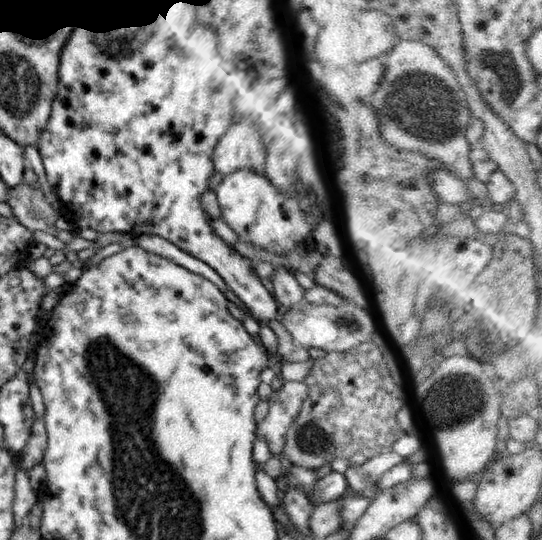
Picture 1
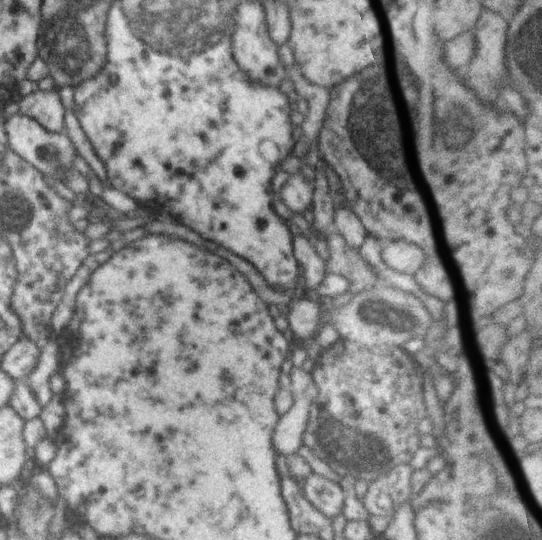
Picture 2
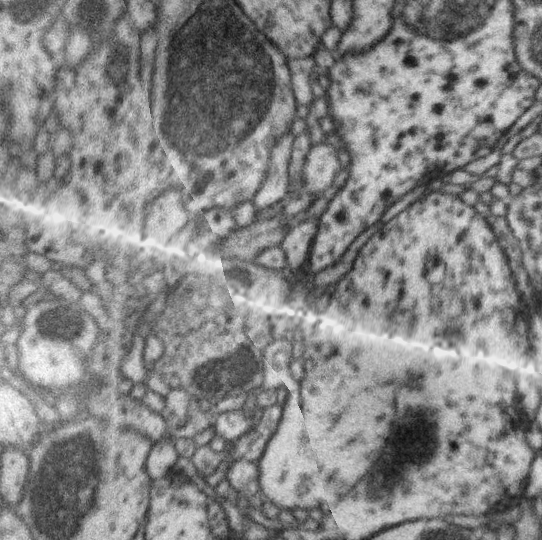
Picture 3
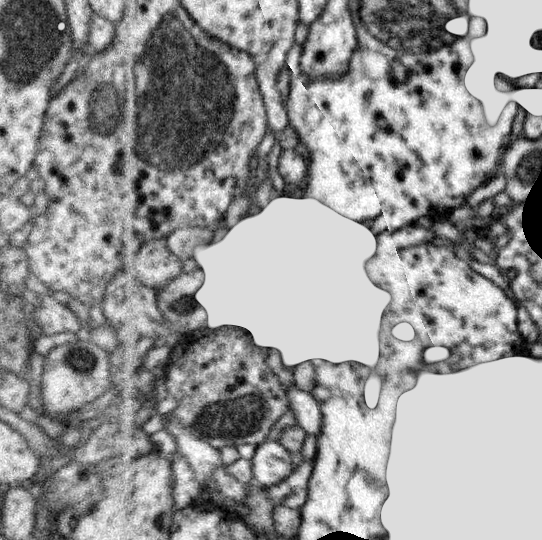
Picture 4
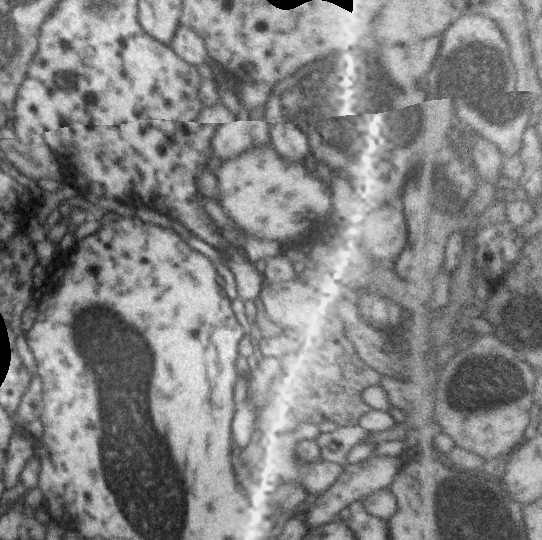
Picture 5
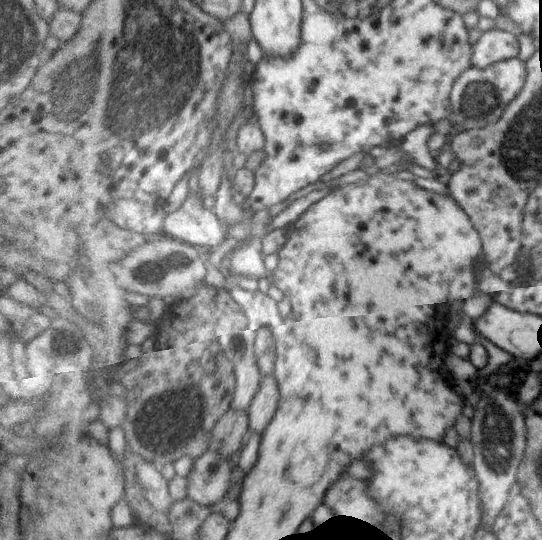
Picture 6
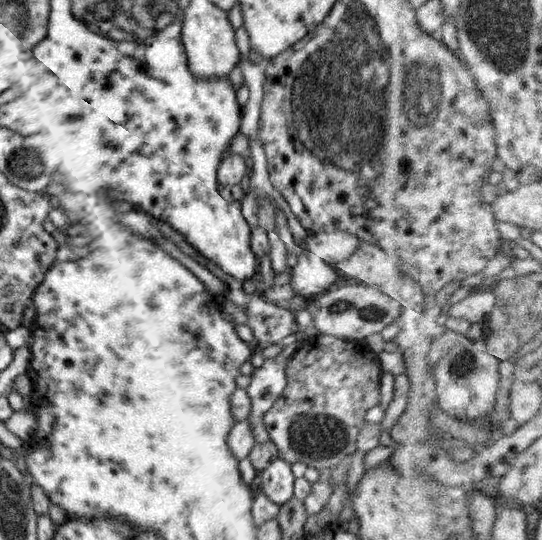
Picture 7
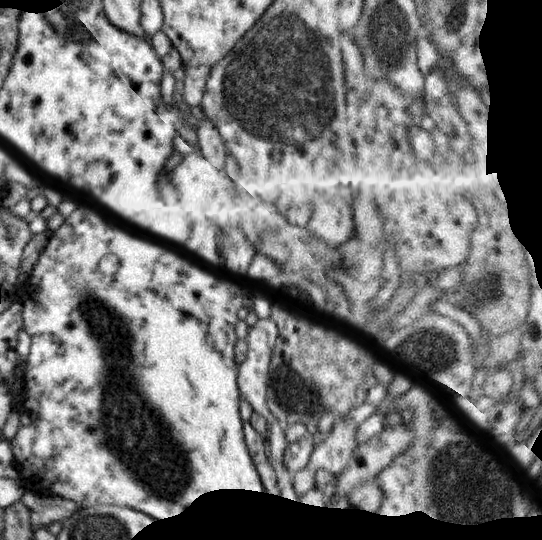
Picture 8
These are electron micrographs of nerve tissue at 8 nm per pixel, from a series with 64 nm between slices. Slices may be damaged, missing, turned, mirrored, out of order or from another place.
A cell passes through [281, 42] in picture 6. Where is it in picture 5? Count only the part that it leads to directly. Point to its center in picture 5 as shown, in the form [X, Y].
[159, 0]

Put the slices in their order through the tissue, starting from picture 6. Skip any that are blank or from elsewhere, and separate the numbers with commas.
6, 7, 4, 2, 3, 8, 1, 5

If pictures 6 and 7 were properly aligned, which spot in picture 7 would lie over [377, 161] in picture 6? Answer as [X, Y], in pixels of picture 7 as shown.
[123, 218]

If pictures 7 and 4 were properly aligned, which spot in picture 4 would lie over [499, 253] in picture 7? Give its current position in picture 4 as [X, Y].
[25, 265]

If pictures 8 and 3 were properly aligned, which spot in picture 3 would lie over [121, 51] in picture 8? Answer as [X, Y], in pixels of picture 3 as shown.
[375, 58]

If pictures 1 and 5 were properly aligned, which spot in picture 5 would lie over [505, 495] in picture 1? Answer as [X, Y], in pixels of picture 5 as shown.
[531, 473]

